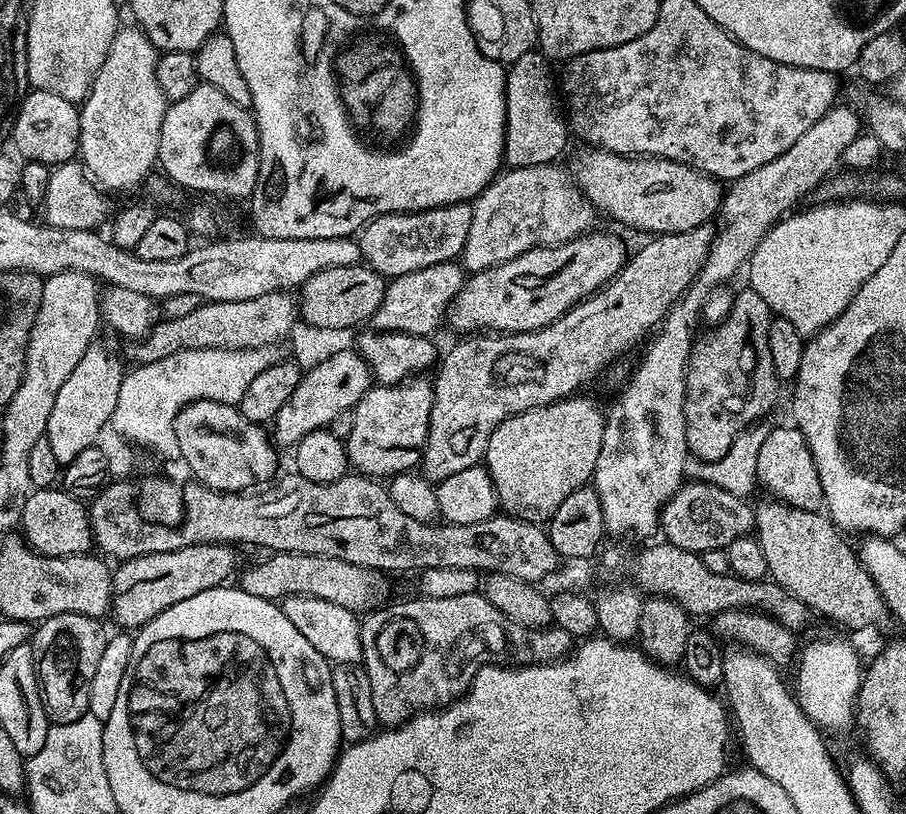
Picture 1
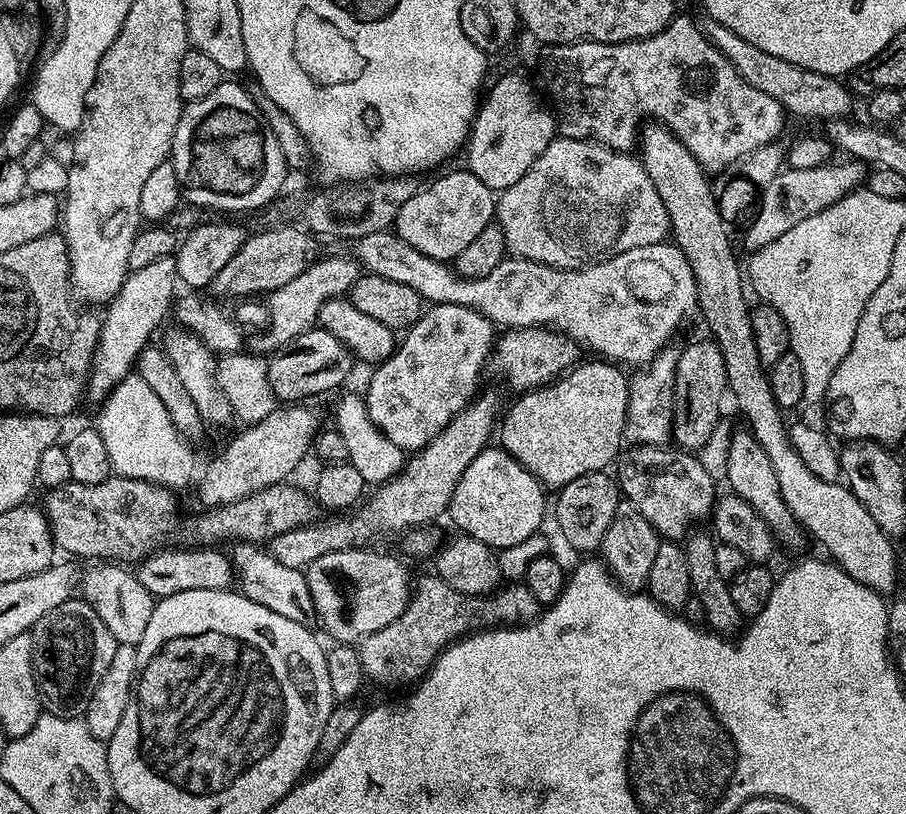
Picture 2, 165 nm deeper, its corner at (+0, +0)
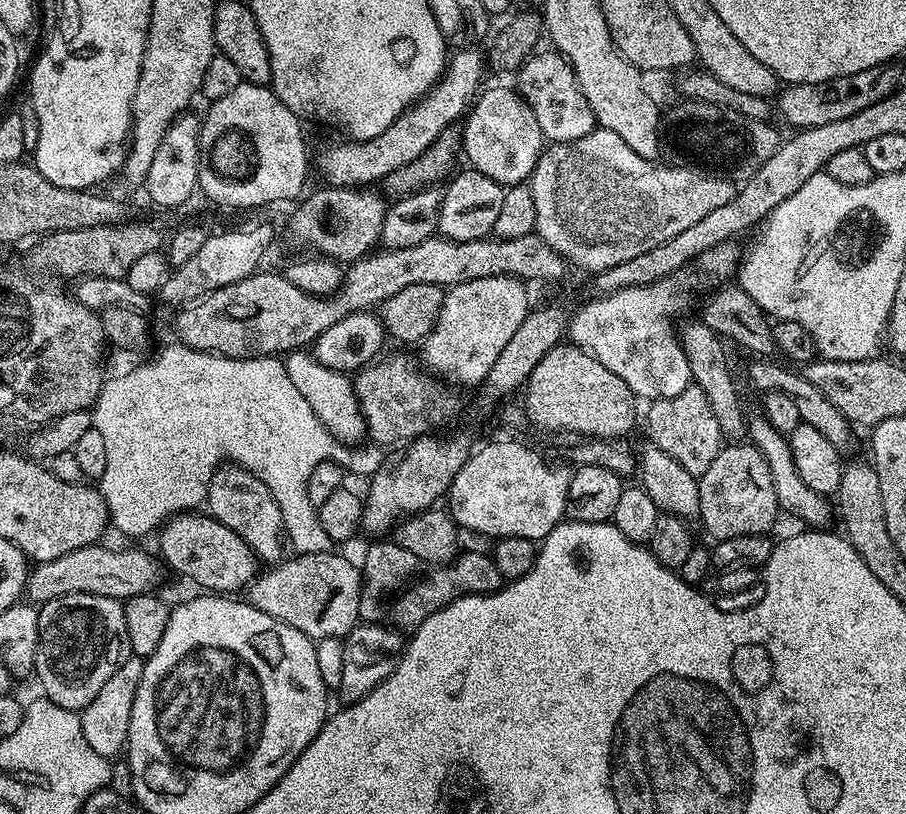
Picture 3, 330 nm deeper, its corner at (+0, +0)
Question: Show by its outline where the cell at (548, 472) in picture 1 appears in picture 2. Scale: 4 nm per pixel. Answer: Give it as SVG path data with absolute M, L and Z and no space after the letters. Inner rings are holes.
M592 358L589 364L584 363L577 363L543 388L517 395L509 408L507 405L498 428L499 447L510 453L523 468L530 470L532 477L548 490L562 489L574 482L574 478L582 478L582 474L605 471L609 467L607 464L621 455L620 443L626 440L624 423L628 413L629 377L624 377L615 363L600 358Z

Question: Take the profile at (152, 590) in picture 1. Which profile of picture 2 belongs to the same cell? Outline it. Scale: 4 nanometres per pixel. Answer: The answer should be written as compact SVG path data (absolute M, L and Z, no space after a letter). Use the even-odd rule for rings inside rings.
M481 391L452 421L437 434L425 448L407 457L405 466L397 476L379 485L372 497L359 505L353 514L331 515L330 520L304 524L286 534L278 534L267 541L266 549L282 566L306 570L322 554L334 550L368 548L383 536L396 536L436 522L449 511L452 495L458 486L458 478L478 458L482 449L489 447L502 416L500 396L496 392ZM369 499L369 500L368 500ZM368 500L368 501L367 501ZM354 515L354 516L352 516Z

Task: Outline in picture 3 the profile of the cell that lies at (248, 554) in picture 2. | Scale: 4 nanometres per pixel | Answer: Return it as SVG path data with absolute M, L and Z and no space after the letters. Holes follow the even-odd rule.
M181 512L164 521L158 532L159 559L171 571L173 568L178 575L193 580L200 587L197 589L212 594L236 594L239 588L240 591L247 589L258 575L258 561L250 546L246 546L246 542L238 538L230 526L222 526L222 522L207 514L196 515L200 514Z

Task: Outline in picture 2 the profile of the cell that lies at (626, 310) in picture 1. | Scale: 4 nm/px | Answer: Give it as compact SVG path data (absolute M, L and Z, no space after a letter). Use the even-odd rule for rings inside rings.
M513 328L503 333L504 337L495 341L490 357L490 368L500 372L500 376L513 388L513 393L523 394L534 388L543 388L564 375L581 359L582 349L568 336L550 328Z

